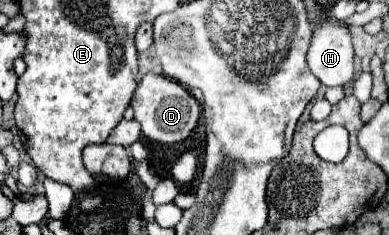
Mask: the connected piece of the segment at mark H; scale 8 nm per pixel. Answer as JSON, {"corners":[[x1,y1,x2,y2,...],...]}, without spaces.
{"corners":[[323,21,313,27,313,43,307,53,311,73,327,87,347,87,355,81,353,47,349,27,341,21]]}

